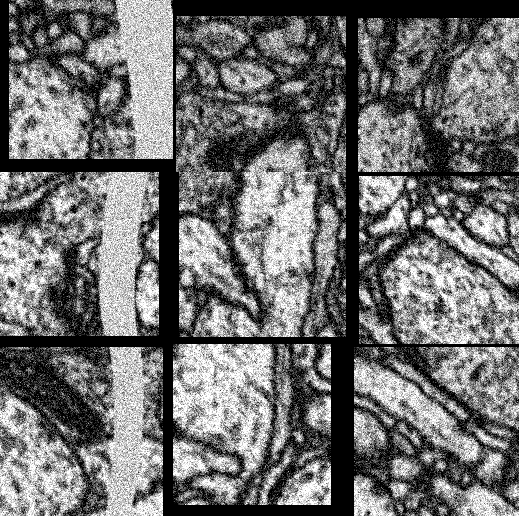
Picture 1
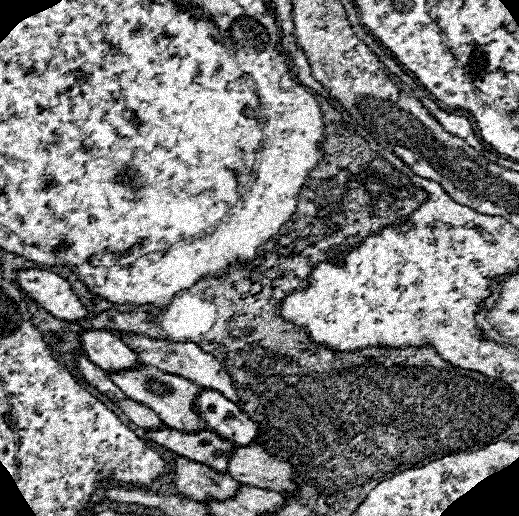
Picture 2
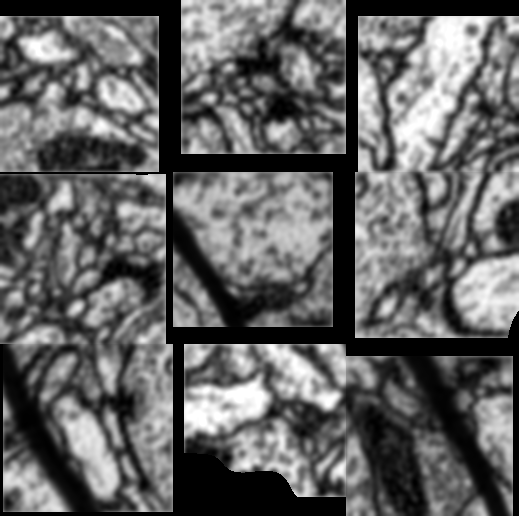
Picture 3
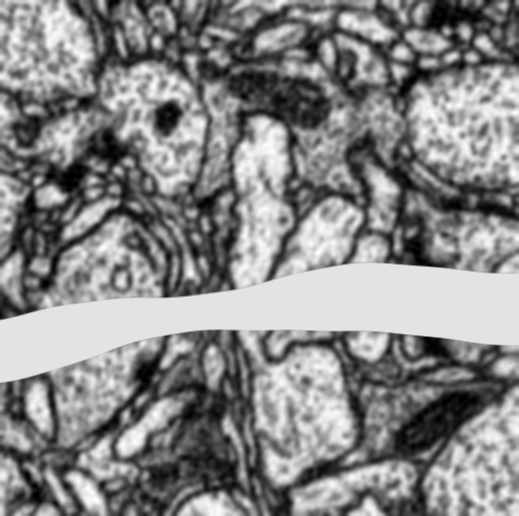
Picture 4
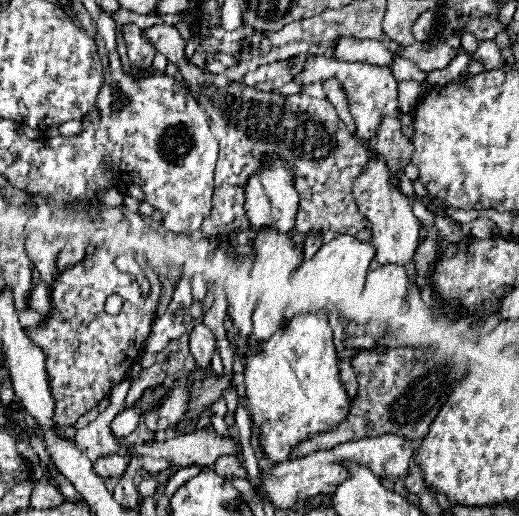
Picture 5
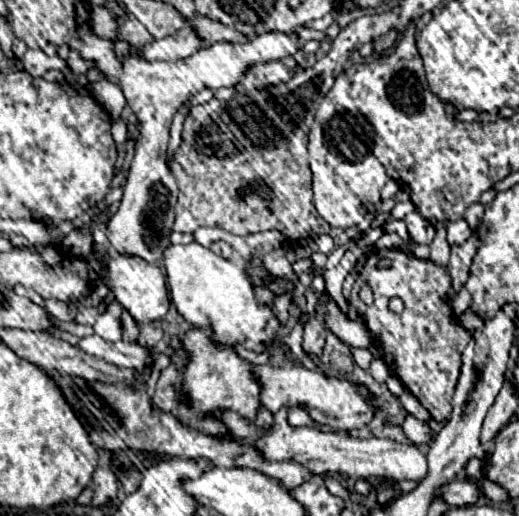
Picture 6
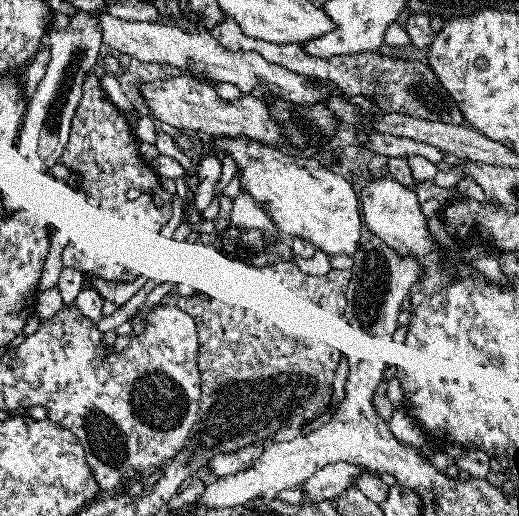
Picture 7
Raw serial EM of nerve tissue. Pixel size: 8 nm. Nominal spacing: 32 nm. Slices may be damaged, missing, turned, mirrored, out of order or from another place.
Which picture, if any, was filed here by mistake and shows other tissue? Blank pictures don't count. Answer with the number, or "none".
2

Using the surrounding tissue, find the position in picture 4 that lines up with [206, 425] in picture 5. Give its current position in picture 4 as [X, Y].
[212, 443]

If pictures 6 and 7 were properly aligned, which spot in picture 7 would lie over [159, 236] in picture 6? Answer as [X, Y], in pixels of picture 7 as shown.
[367, 265]

